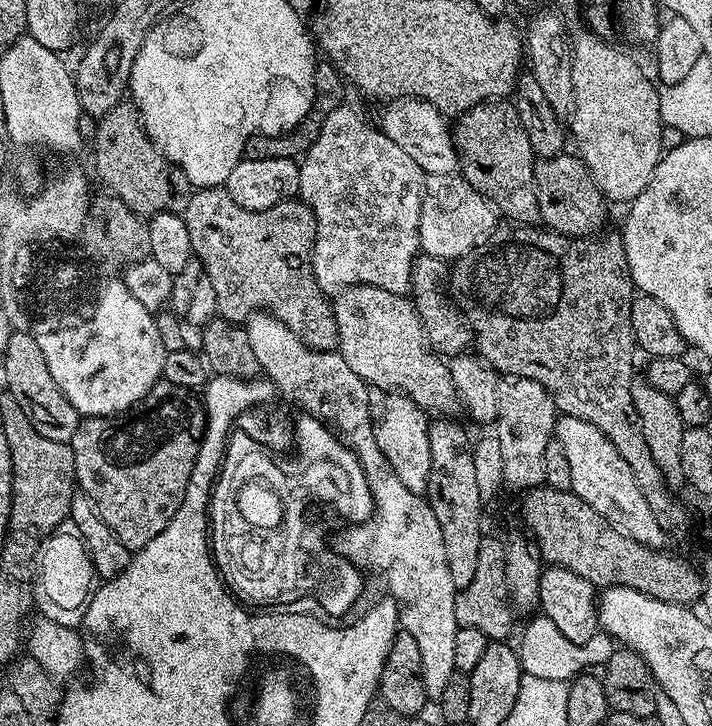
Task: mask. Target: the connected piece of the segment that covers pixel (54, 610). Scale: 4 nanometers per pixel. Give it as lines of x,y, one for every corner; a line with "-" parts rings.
57,530
53,532
51,536
47,536
40,544
40,553
36,555
34,565
34,604
37,609
40,607
39,615
43,619
53,620
67,628
76,628
84,623
88,601
92,599
94,585
97,583
98,577
92,565
92,559
84,548
83,540
75,531
64,531

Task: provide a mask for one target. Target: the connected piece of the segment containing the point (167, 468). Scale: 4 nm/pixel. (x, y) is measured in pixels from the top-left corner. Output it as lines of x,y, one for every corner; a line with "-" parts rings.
163,378
140,399
138,404
128,409
127,412
115,416
89,416
81,419
78,430
74,430
74,438
70,441
74,454
76,483
79,491
81,493
84,491
92,499
89,500
91,507
95,508
96,513
102,518
102,522
106,522
106,526
110,526
110,530
114,530
114,534
122,542
122,546
126,546
129,550
139,550
146,547
151,540
158,538
158,534
162,534
162,530
166,530
168,523
176,517
178,506
182,506
182,498
186,494
186,486
190,482
190,474
194,470
194,462
198,458
198,450
204,441
204,430
207,427
208,414
204,411
203,399
193,389
179,388
174,386
174,382

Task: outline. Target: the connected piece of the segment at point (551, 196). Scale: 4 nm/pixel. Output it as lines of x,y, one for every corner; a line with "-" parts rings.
561,154
536,165
536,193
540,220
545,229
563,236
592,236
599,233
606,216
606,201
590,170
579,155

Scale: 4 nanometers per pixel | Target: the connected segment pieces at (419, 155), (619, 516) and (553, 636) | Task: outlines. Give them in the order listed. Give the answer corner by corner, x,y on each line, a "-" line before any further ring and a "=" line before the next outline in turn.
405,98
393,100
378,119
378,127
428,176
451,176
457,171
456,148
452,144
452,128
443,112
439,112
430,102
=
561,415
556,422
554,439
562,442
562,450
566,450
572,491
582,498
582,502
586,502
622,535
634,538
640,544
649,544
657,550
665,547
666,534
662,526
658,526
658,518
654,518
638,482
634,480
634,474
630,474
626,458
614,450
614,442
610,442
610,438
606,438
598,426
590,426
590,422
582,418
=
543,614
533,615
530,619
532,620
527,624
516,648
521,669
529,676
568,682
591,669
588,668
590,666
603,667
616,651
615,640
603,630
592,635
588,644
579,645
564,638
558,626

